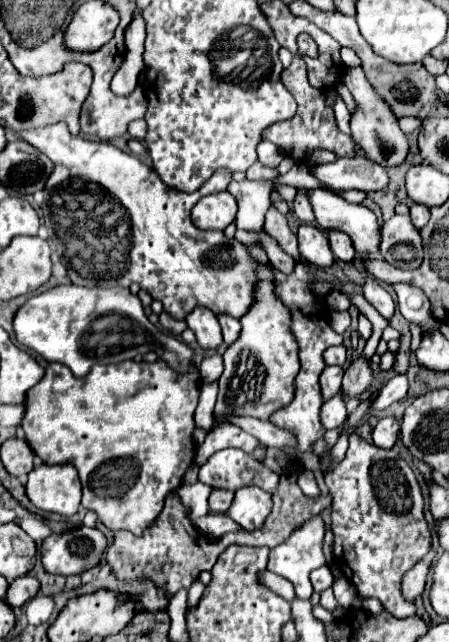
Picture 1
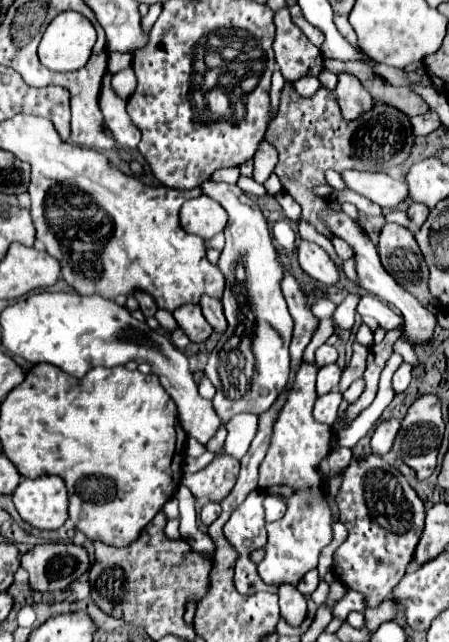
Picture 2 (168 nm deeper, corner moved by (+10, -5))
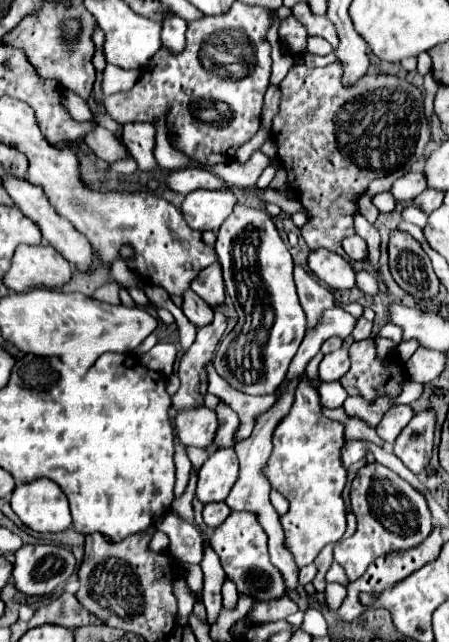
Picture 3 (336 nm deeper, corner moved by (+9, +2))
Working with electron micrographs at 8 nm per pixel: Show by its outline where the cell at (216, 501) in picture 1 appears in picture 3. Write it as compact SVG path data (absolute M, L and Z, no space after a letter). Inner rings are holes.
M211 502L203 508L203 520L209 528L217 528L227 516L229 516L229 506L225 502Z

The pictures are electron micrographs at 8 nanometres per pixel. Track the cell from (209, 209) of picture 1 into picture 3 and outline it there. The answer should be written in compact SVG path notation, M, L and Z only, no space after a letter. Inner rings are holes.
M229 188L223 190L193 190L185 196L181 212L185 222L195 230L219 230L225 218L231 214L235 194Z

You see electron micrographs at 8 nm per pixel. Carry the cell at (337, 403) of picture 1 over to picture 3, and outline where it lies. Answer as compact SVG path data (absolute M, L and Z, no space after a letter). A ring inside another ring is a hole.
M321 382L319 396L321 396L321 404L325 408L339 408L345 402L347 392L341 386L341 382Z

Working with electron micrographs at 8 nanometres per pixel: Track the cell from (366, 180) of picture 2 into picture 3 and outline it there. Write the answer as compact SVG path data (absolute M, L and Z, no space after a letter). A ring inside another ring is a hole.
M407 172L401 178L397 178L393 182L391 194L397 202L405 202L405 200L413 200L417 194L421 194L427 188L427 184L423 182L423 174L421 172Z

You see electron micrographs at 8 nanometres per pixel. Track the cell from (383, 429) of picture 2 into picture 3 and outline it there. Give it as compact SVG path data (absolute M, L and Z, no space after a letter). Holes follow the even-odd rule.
M395 406L395 408L391 408L385 416L383 416L383 420L381 420L381 424L377 426L377 434L385 440L385 444L393 444L395 442L395 438L399 436L399 432L411 422L411 418L413 418L413 410L409 408L409 406Z

